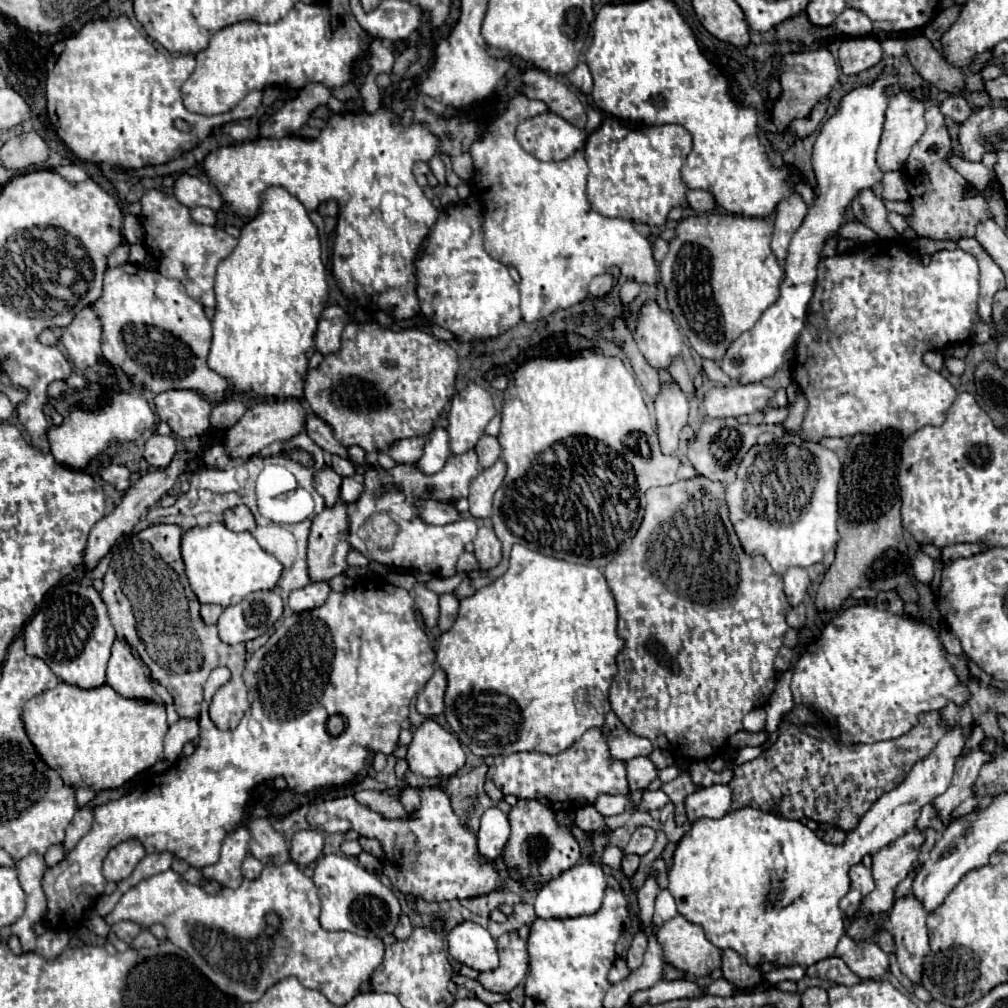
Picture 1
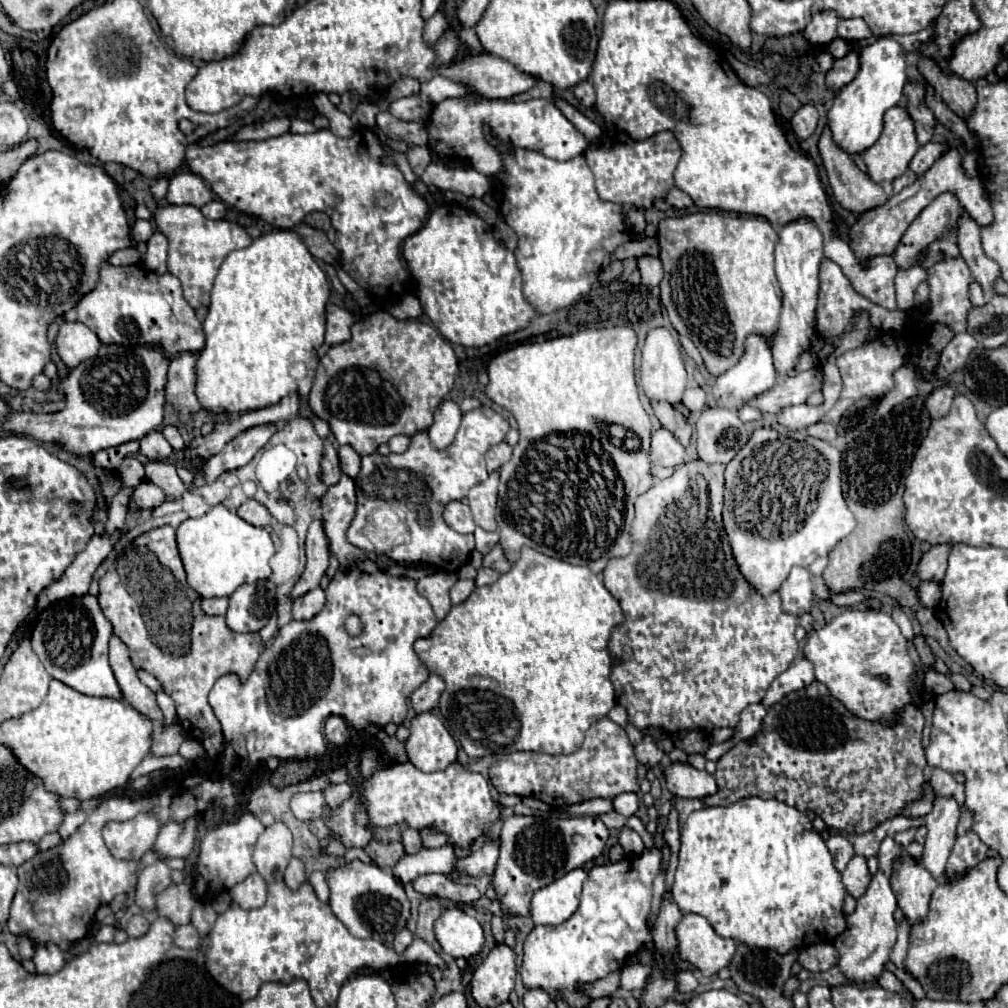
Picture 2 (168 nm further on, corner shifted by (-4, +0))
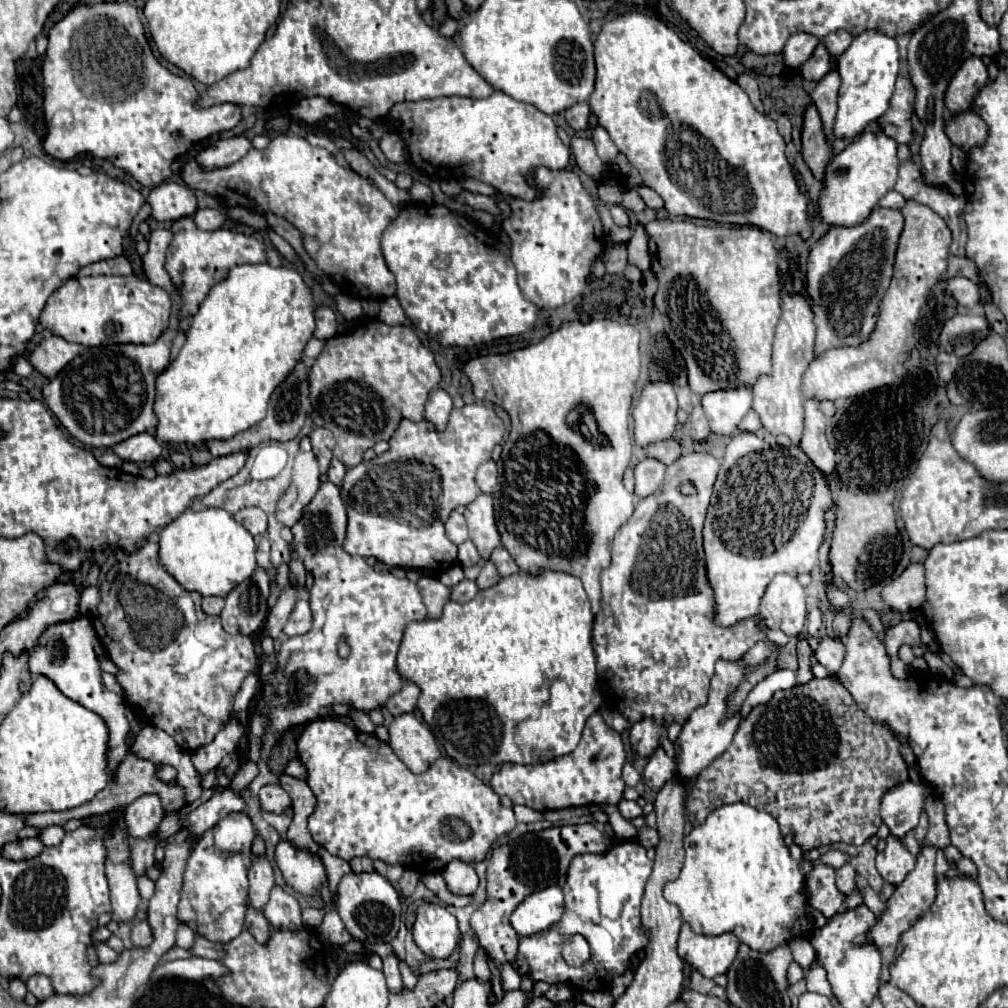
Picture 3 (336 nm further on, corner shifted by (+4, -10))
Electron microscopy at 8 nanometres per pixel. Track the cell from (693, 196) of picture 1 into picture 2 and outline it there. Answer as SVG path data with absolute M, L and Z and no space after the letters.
M672 188L664 200L666 200L670 206L676 206L676 208L688 208L688 206L692 206L690 196L684 194L684 192L678 190L678 188Z

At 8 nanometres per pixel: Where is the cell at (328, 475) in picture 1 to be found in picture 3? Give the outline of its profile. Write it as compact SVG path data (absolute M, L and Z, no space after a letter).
M314 428L310 434L310 442L312 442L312 452L318 458L320 464L320 480L328 480L326 472L332 460L332 446L334 446L334 436L332 432L328 432L326 428Z

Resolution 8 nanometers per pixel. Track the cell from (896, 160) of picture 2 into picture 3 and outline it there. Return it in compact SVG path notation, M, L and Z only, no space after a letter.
M878 130L860 134L844 148L844 152L836 154L832 164L826 168L826 180L820 192L822 220L834 226L856 226L860 220L866 220L876 208L878 200L894 188L900 166L896 150L898 142Z

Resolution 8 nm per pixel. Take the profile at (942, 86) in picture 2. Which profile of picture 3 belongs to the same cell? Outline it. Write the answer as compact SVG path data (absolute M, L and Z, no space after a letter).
M964 110L948 116L946 136L950 138L952 144L968 152L972 146L978 146L984 142L984 138L988 136L988 126L974 110Z

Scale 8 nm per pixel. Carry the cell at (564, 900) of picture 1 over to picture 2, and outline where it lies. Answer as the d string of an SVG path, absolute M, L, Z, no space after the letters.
M576 868L556 882L536 890L532 896L530 916L534 924L562 924L568 920L580 904L582 884L586 880L586 870Z

